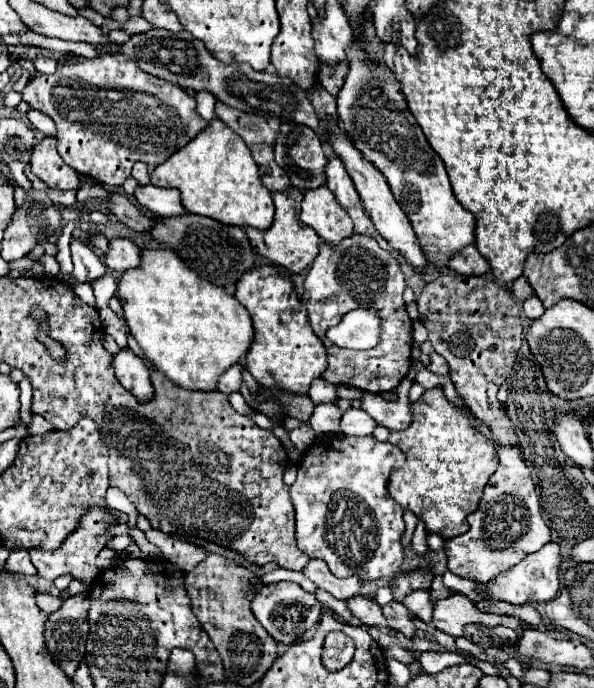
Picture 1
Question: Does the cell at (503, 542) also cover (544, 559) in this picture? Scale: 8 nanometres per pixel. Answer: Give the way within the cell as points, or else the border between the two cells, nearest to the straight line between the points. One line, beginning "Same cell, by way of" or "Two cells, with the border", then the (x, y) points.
Two cells, with the border (448, 571), (457, 576), (487, 583), (494, 580), (500, 573), (516, 566), (527, 556), (542, 550), (543, 546), (552, 541)

